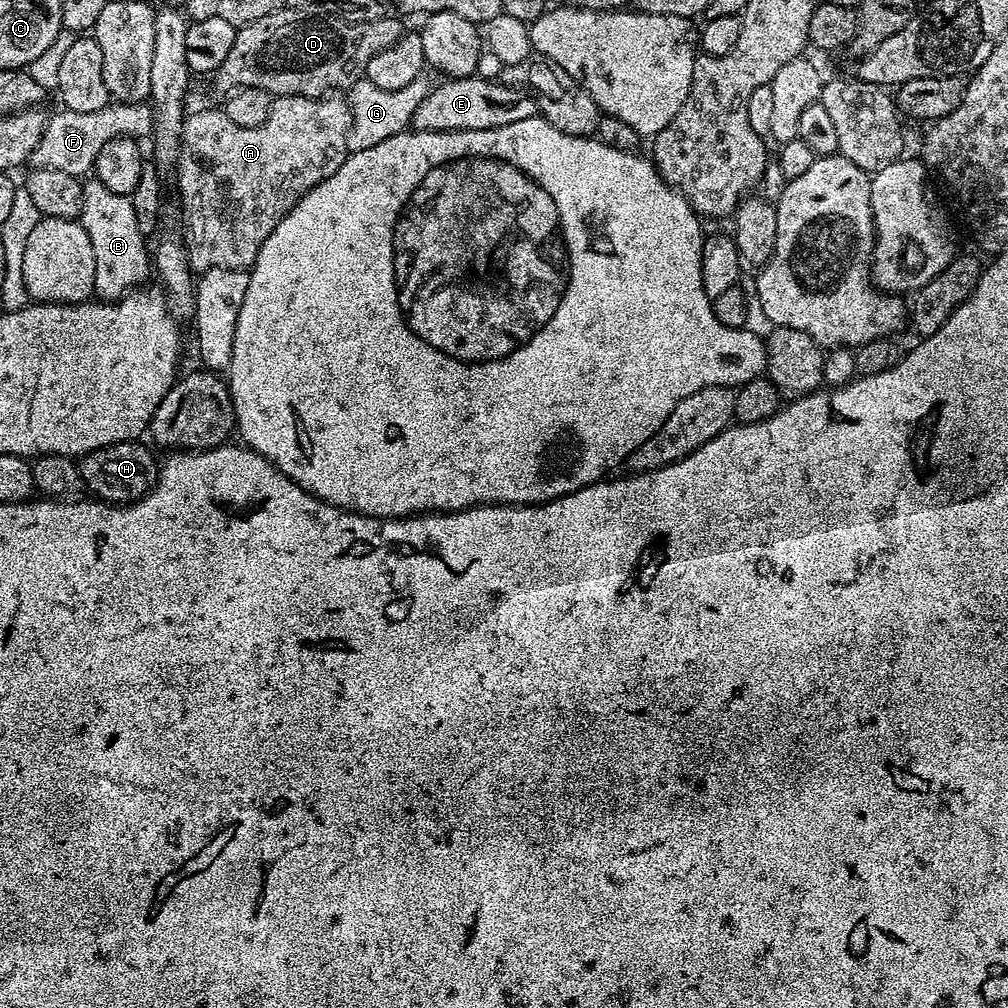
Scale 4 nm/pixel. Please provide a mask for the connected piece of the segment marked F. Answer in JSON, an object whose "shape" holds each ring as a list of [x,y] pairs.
{"shape":[[[109,102],[102,110],[90,110],[90,114],[78,114],[69,108],[59,111],[47,117],[42,138],[30,157],[32,168],[53,168],[84,178],[95,169],[100,151],[111,140],[121,137],[148,138],[152,134],[152,105],[148,102]]]}

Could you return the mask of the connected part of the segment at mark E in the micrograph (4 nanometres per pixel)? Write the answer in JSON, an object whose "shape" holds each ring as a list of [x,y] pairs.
{"shape":[[[480,74],[448,78],[433,87],[422,100],[422,106],[412,116],[411,127],[418,132],[461,132],[490,130],[522,122],[522,118],[537,115],[536,99],[523,88],[502,84],[499,79],[483,80]]]}

